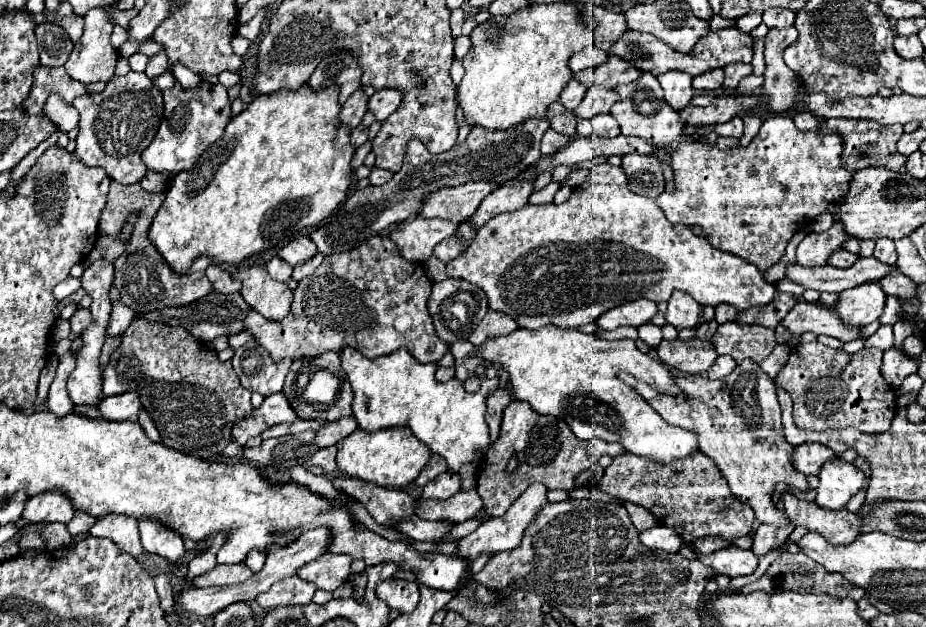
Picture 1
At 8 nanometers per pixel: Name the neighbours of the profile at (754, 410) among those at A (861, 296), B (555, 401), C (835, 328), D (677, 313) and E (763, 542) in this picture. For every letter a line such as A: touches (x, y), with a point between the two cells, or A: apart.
A: apart
B: touches (650, 404)
C: apart
D: apart
E: touches (770, 524)

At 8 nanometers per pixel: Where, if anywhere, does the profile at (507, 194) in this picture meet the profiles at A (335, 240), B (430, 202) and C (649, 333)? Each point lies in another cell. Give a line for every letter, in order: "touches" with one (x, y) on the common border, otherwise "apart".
A: touches (516, 175)
B: touches (482, 200)
C: apart

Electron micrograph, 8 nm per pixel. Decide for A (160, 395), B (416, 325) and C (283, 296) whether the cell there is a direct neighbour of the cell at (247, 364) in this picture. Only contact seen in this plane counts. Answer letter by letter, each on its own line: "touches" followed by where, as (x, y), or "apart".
A: touches (239, 378)
B: touches (269, 352)
C: apart

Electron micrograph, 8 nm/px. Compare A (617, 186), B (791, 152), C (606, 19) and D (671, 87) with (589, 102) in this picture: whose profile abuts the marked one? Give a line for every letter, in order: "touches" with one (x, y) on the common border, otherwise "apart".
A: apart
B: touches (617, 102)
C: apart
D: apart

